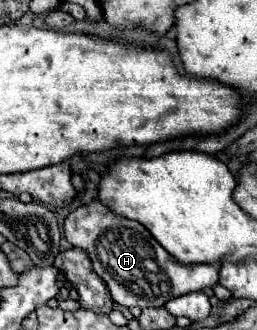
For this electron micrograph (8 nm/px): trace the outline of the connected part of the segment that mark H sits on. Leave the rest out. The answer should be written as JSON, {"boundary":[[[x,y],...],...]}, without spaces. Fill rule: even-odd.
{"boundary":[[[99,198],[91,200],[89,204],[83,204],[75,210],[69,212],[69,216],[63,222],[63,234],[67,238],[69,244],[85,250],[93,262],[93,270],[105,280],[111,298],[125,308],[131,306],[139,306],[139,308],[159,308],[165,302],[189,294],[189,292],[199,292],[199,290],[207,290],[207,288],[215,288],[219,284],[219,270],[211,264],[181,264],[177,260],[173,260],[169,256],[169,252],[149,234],[149,230],[145,226],[141,226],[135,220],[129,220],[125,216],[119,216],[115,212],[111,212]]]}

